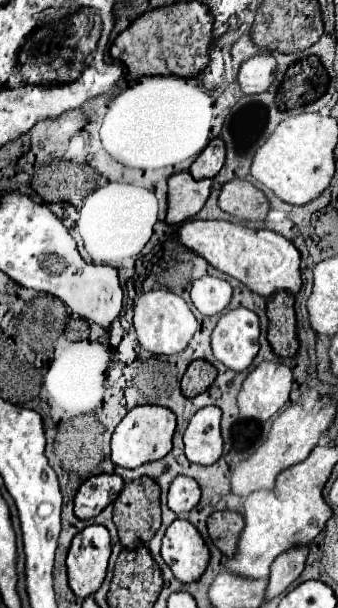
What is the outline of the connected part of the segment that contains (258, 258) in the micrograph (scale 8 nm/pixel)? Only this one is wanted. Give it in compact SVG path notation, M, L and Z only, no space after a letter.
M187 220L175 232L175 240L195 256L203 256L213 268L233 276L249 290L265 298L269 298L269 294L275 294L275 290L297 294L301 288L301 254L293 242L273 230L251 230L243 224L225 220Z

